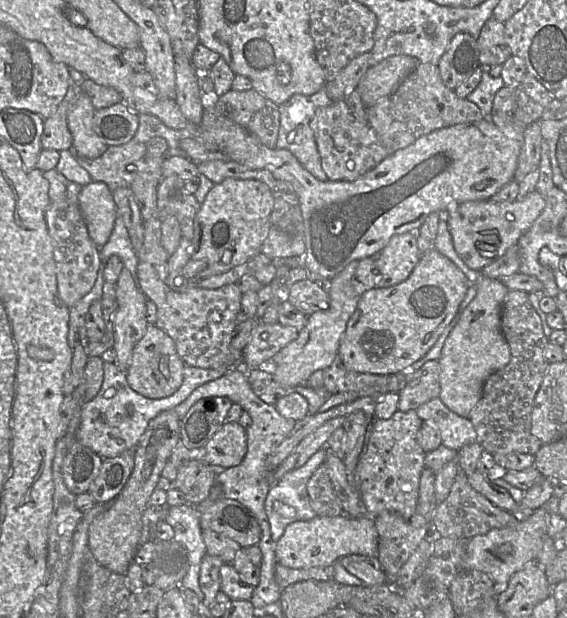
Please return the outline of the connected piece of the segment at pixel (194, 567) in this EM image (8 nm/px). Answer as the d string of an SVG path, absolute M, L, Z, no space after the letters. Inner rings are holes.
M188 503L171 506L165 521L174 529L173 539L182 544L187 551L189 569L179 587L192 590L202 601L204 595L199 585L199 576L201 560L206 554L206 546L202 539L200 513L197 511L196 505Z

